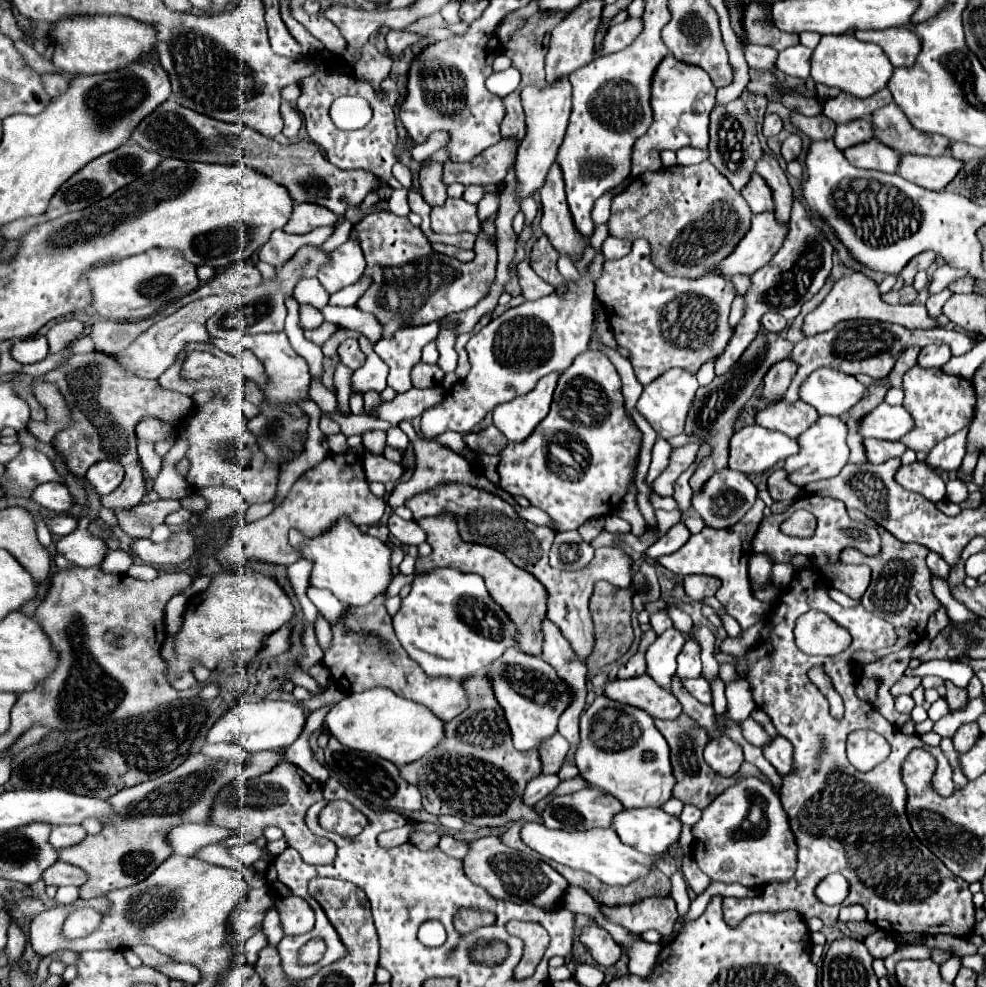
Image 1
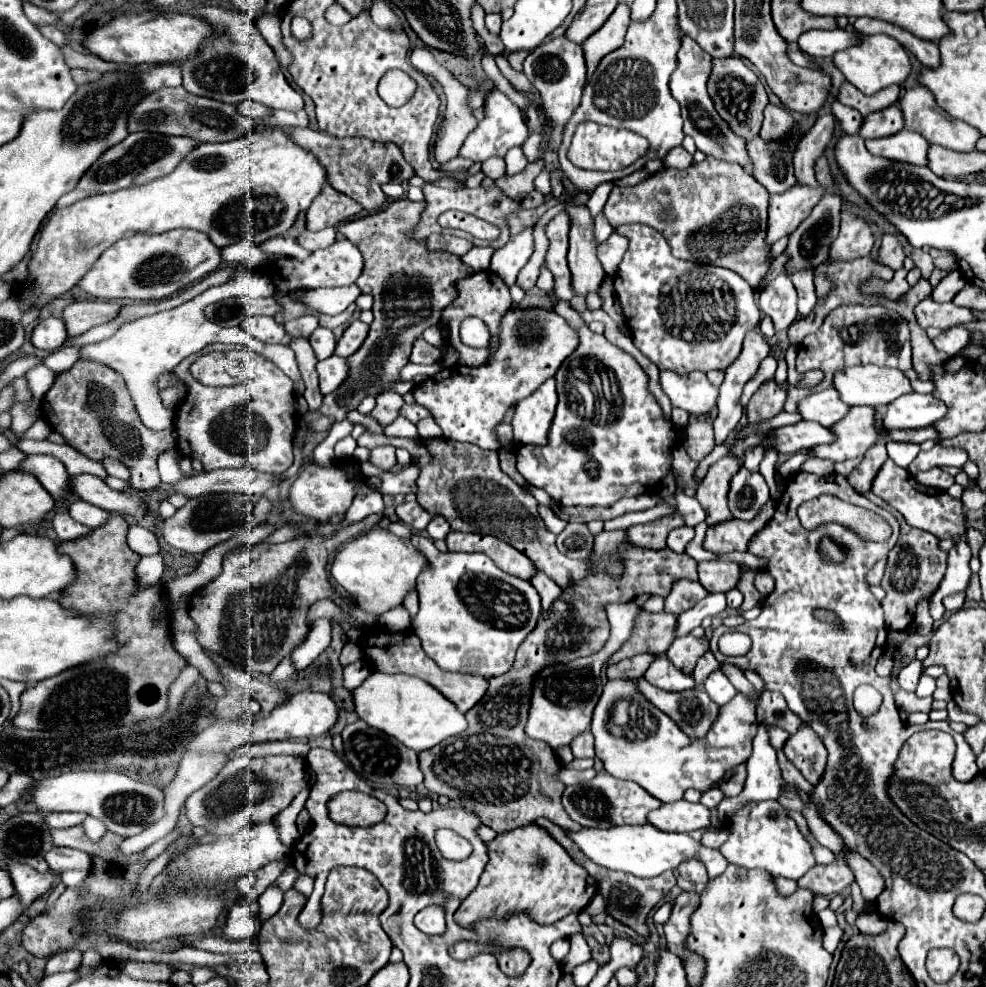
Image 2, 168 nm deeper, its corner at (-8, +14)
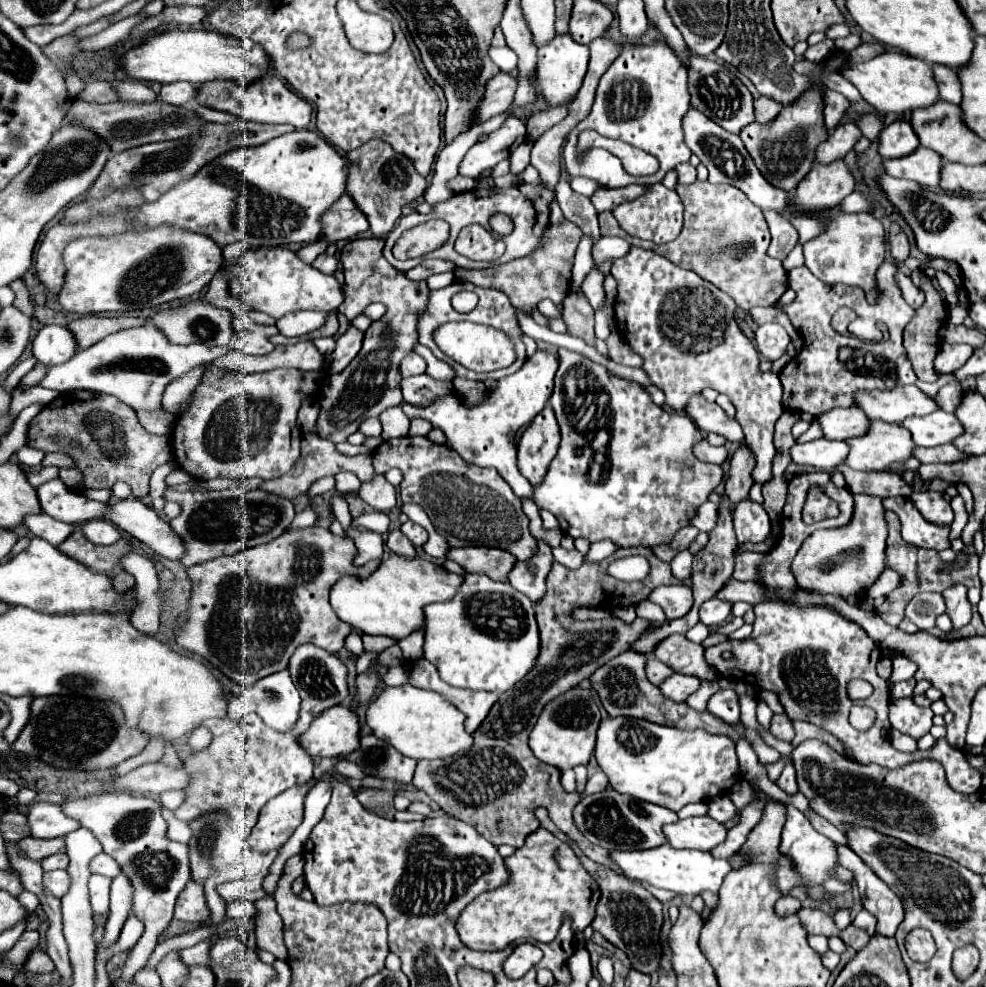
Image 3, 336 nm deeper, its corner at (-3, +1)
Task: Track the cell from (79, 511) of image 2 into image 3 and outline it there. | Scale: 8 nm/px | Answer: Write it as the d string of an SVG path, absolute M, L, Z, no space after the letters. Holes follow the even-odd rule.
M106 519L86 521L86 523L78 525L78 529L84 533L84 537L88 537L96 545L112 545L114 541L118 541L122 537L120 531Z

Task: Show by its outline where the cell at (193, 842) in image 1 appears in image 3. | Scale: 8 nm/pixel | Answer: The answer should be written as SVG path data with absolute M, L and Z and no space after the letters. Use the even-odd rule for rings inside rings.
M124 873L118 875L112 881L112 889L110 889L110 917L108 917L108 923L106 923L104 939L98 943L96 953L100 953L102 949L110 947L120 937L122 925L124 925L128 913L132 911L132 895L134 895L132 881Z

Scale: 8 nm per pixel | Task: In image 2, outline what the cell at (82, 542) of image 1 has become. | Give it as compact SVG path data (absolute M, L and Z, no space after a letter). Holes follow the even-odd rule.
M55 512L53 528L55 528L59 540L77 540L77 538L87 536L91 532L87 526L75 522L67 512Z

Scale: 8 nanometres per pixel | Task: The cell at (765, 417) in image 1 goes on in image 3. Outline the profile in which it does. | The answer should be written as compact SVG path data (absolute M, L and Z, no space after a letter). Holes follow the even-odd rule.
M838 407L822 415L816 415L814 423L822 427L822 433L826 439L842 441L846 437L856 437L860 433L866 433L866 425L870 421L858 407L848 407L848 409Z

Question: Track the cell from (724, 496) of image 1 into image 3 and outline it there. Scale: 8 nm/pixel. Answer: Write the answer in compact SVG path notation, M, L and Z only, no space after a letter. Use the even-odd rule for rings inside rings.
M750 499L736 503L732 517L738 543L758 543L764 541L764 537L770 533L770 519L760 503L754 503Z

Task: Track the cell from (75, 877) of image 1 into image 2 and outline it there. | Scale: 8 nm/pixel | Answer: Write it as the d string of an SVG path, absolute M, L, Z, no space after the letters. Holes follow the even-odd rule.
M53 848L47 852L47 864L55 872L65 872L65 870L75 870L75 868L87 868L91 864L91 858L87 852L73 850L73 848Z

